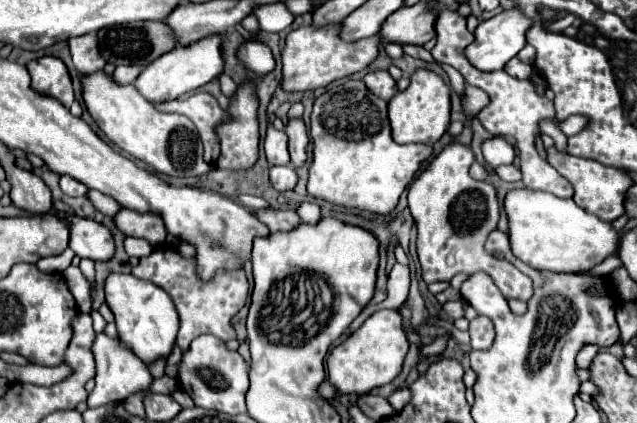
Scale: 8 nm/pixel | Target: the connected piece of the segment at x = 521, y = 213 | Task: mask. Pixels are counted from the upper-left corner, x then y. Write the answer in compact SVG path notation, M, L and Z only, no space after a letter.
M528 188L510 190L504 198L504 212L508 216L508 238L514 256L536 270L588 270L618 248L618 232L594 214L578 208L572 198L564 200Z

